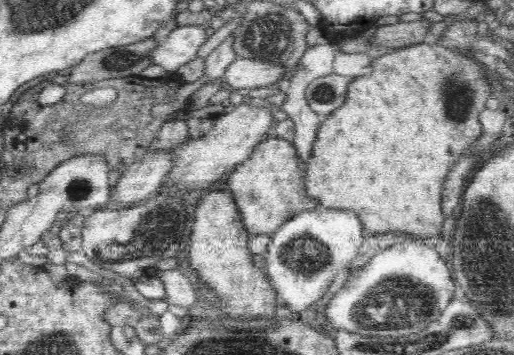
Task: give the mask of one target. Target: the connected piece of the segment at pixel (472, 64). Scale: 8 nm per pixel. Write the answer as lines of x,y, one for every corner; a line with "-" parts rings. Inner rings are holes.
429,39
422,43
412,44
403,48
395,48
392,53
378,56
370,62
370,73
355,77
347,87
347,94
344,103
338,109
332,110
326,119
321,123
317,138
312,146
312,155
308,159
305,170
305,189
310,199
320,201
322,207
332,209
352,209
358,213
361,226
376,235
376,233
390,233
390,231
402,231
418,239
428,239
440,235
444,215
440,211
440,197
442,197
442,183
446,181
448,171
458,161
458,157
466,153
467,149
474,144
474,141
482,135
482,126
478,117
486,109
492,92
493,82
488,78
486,68
482,63
472,56
472,52
463,52
458,48
445,46
438,40

